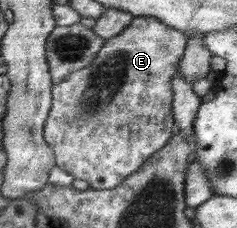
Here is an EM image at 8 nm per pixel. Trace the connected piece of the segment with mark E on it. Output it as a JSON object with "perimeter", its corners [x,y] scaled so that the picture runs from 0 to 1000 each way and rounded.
{"perimeter":[[[561,70],[561,96],[536,123],[523,123],[494,158],[447,180],[447,193],[414,232],[414,250],[371,298],[346,303],[329,320],[304,320],[278,355],[245,373],[228,368],[224,465],[190,539],[190,614],[232,662],[241,728],[287,750],[295,768],[312,768],[321,785],[359,789],[397,829],[468,833],[494,825],[540,772],[599,737],[658,667],[700,645],[709,618],[743,583],[730,474],[738,456],[738,382],[730,377],[730,355],[738,355],[743,325],[751,325],[751,285],[743,281],[772,263],[793,206],[793,175],[793,149],[738,118],[700,110],[662,75]]]}

